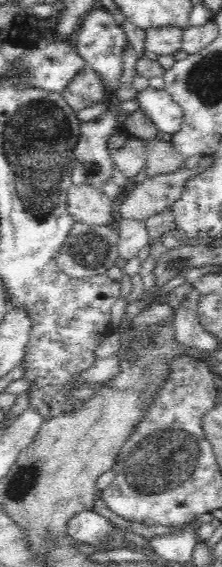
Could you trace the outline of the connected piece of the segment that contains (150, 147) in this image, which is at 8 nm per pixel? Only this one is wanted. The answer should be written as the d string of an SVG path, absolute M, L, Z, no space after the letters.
M158 139L146 141L146 160L149 175L172 174L178 170L184 170L188 158L178 155L178 151L172 147L170 142L161 142Z

